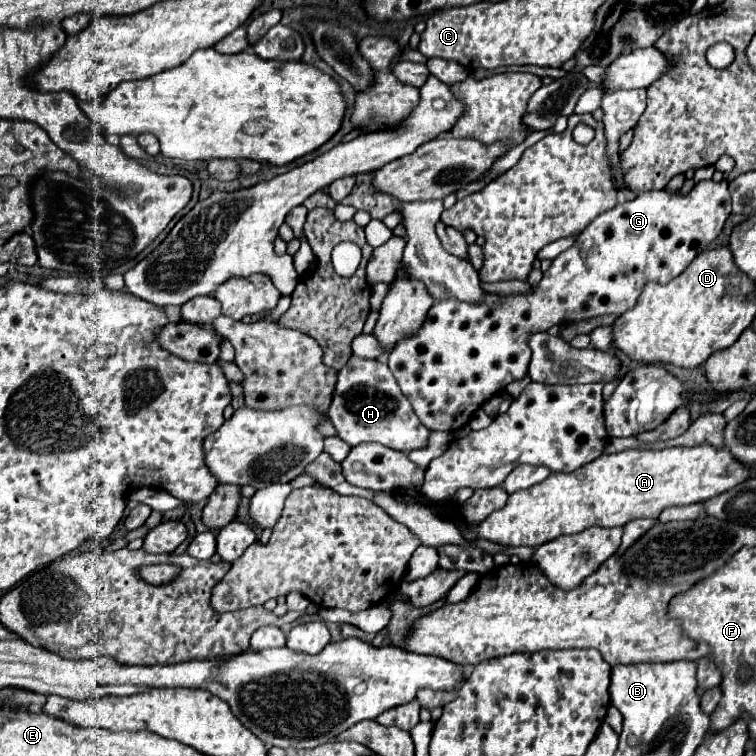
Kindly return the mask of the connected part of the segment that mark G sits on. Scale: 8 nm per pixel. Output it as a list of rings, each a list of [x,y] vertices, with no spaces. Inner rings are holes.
[[[704,180],[704,182],[698,182],[694,184],[694,188],[688,192],[688,194],[680,194],[678,190],[650,190],[650,192],[640,192],[634,200],[624,200],[624,202],[618,202],[612,210],[608,212],[602,212],[600,216],[596,216],[576,238],[576,242],[566,250],[562,252],[558,258],[552,260],[552,266],[544,272],[544,278],[540,280],[538,286],[532,288],[532,294],[530,296],[502,296],[498,298],[496,294],[488,296],[486,304],[480,304],[480,306],[470,306],[466,302],[460,302],[460,300],[442,300],[438,304],[434,304],[430,310],[428,310],[428,316],[426,316],[426,322],[424,326],[418,330],[418,336],[412,336],[408,340],[402,340],[394,346],[394,350],[390,352],[388,356],[388,368],[392,370],[394,378],[398,380],[400,384],[400,390],[402,394],[410,400],[414,412],[418,414],[418,418],[422,420],[422,424],[426,424],[430,430],[446,430],[446,432],[454,432],[462,426],[466,426],[472,418],[472,414],[482,406],[482,402],[486,402],[490,396],[494,396],[496,392],[500,392],[502,388],[506,388],[510,382],[514,380],[520,380],[526,372],[528,372],[528,362],[530,362],[530,348],[528,348],[528,336],[532,332],[538,332],[538,330],[548,330],[550,326],[554,324],[564,324],[564,322],[578,322],[578,320],[586,320],[586,318],[594,318],[594,316],[604,316],[604,314],[624,314],[626,310],[634,308],[634,304],[638,302],[640,294],[642,294],[642,288],[648,284],[648,282],[660,282],[660,284],[666,284],[670,282],[672,278],[676,278],[692,260],[694,256],[698,256],[700,252],[704,252],[704,248],[720,234],[726,218],[730,216],[730,192],[728,192],[728,182],[722,180],[722,182],[712,182],[712,180]]]

